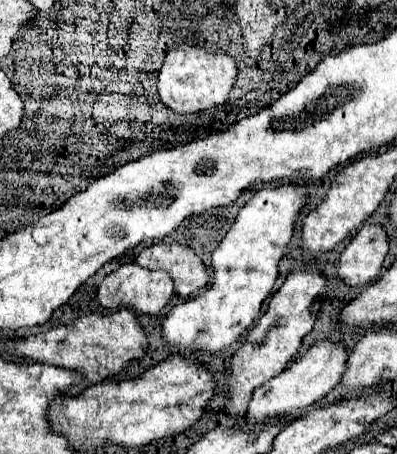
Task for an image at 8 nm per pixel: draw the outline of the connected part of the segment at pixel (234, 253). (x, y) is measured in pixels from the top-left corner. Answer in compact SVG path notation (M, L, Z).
M298 184L258 189L238 213L224 241L212 253L212 287L202 295L172 307L162 323L164 339L184 349L186 355L192 355L188 353L192 349L216 353L236 343L242 331L252 325L264 299L270 295L278 277L278 263L294 235L298 213L308 203L308 191Z

